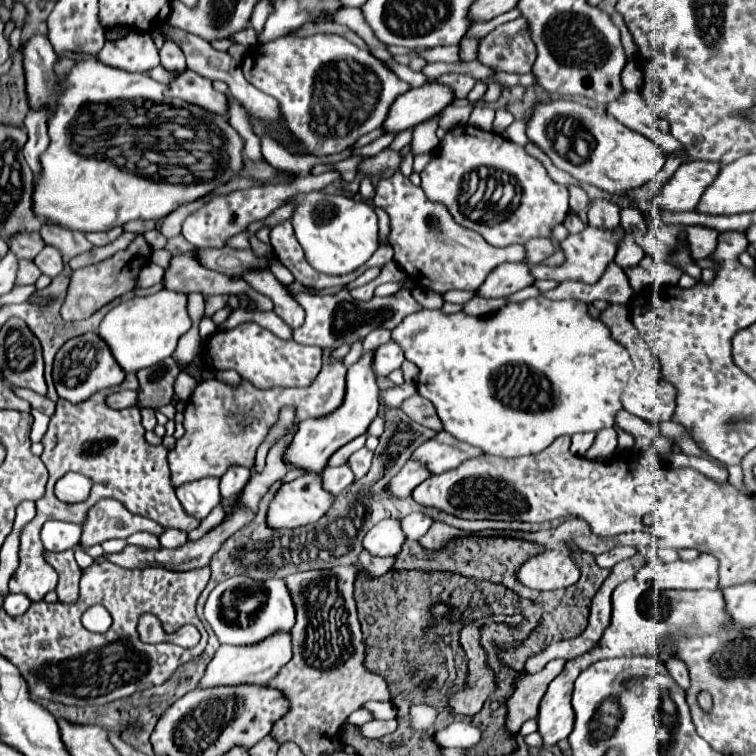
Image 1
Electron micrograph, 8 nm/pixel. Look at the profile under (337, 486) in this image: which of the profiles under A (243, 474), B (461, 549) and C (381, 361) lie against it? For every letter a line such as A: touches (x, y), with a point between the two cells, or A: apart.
A: apart
B: apart
C: apart

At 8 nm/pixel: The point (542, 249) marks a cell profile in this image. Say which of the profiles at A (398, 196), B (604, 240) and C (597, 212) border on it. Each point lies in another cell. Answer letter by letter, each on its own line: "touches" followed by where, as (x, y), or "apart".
A: touches (526, 253)
B: touches (537, 264)
C: apart

